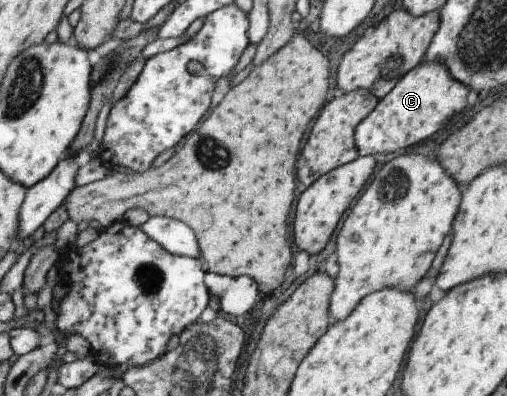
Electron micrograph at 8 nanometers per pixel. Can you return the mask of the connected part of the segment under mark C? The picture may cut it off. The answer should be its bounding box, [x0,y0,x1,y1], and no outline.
[353,60,468,156]

